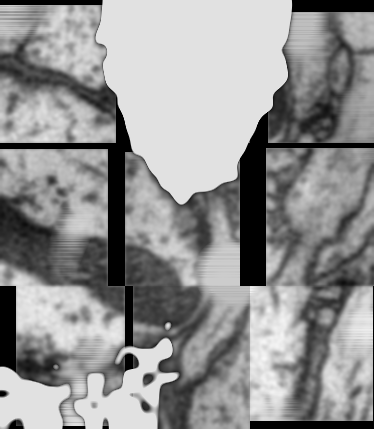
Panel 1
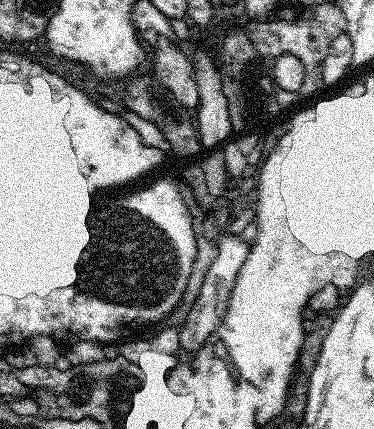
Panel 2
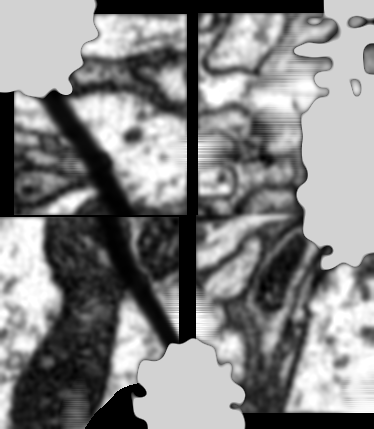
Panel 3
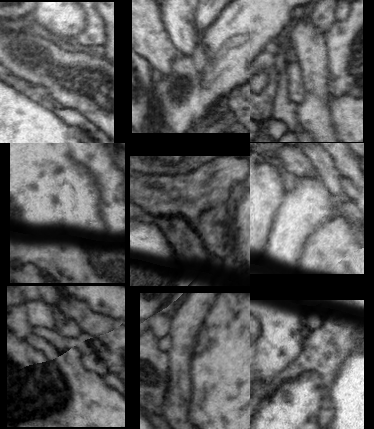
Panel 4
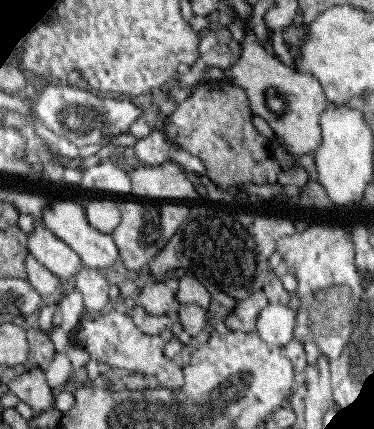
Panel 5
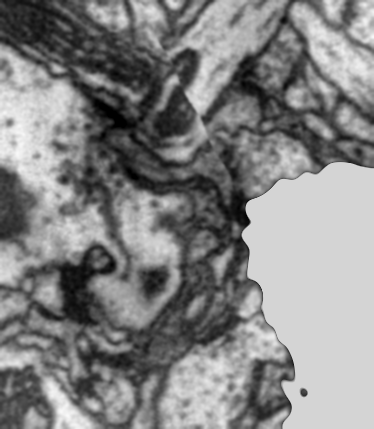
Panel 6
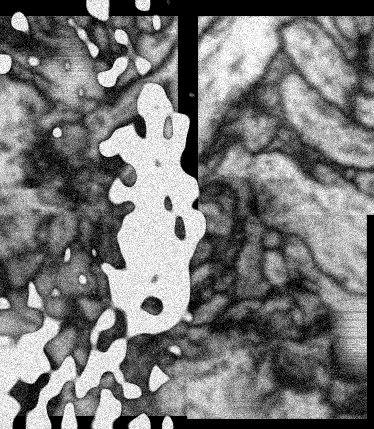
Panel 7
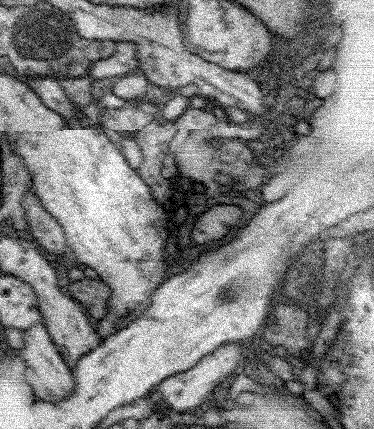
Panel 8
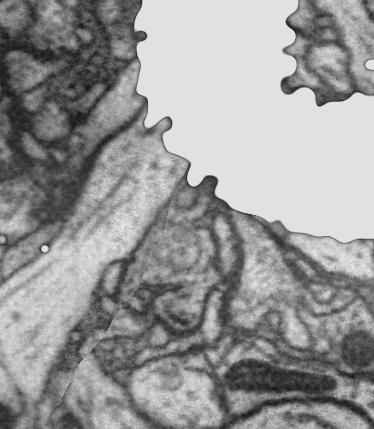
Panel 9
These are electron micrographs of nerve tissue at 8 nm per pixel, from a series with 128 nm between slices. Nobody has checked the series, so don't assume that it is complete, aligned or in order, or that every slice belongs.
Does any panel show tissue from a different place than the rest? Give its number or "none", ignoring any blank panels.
5

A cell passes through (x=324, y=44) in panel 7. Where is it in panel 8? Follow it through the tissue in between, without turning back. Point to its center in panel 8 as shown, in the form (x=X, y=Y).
(x=49, y=375)

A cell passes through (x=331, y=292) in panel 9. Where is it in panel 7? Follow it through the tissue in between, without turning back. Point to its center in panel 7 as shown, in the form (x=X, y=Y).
(x=313, y=308)

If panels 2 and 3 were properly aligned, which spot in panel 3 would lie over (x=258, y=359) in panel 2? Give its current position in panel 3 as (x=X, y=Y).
(x=108, y=122)

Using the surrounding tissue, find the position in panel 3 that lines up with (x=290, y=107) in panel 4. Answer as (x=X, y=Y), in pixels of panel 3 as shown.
(x=233, y=137)

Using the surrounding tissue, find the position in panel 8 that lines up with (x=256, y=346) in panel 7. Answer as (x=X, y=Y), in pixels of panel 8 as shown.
(x=145, y=62)

